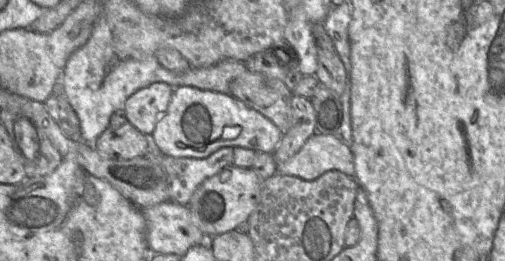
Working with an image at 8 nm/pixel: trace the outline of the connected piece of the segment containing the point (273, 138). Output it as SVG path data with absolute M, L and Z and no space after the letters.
M179 86L174 88L168 108L159 117L150 140L167 156L203 159L224 147L272 154L282 136L271 120L231 94Z

